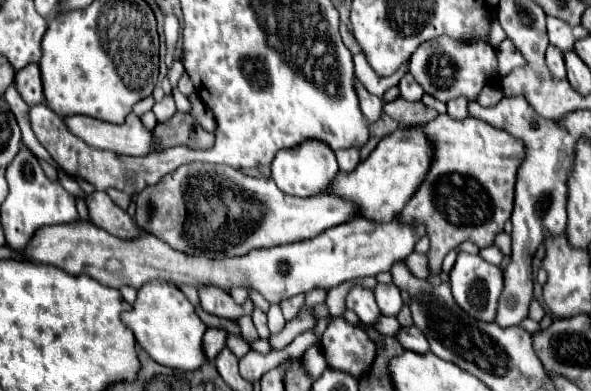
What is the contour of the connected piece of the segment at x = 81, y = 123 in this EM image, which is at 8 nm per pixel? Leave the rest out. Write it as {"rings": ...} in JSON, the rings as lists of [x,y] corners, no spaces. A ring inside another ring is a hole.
{"rings":[[[136,114],[126,116],[124,124],[106,124],[90,116],[66,116],[64,124],[98,150],[110,150],[124,156],[146,156],[152,150],[152,134],[146,130]]]}

